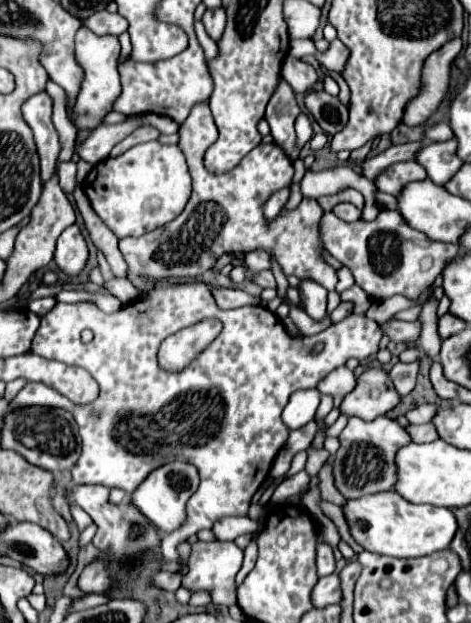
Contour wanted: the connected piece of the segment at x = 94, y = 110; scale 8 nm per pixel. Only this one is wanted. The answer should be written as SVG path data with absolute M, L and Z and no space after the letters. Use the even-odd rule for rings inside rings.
M86 26L76 32L76 58L84 68L84 82L76 104L72 106L76 128L94 128L112 110L112 104L120 94L120 76L116 70L118 56L120 42L116 36L98 36L92 30L86 30Z

